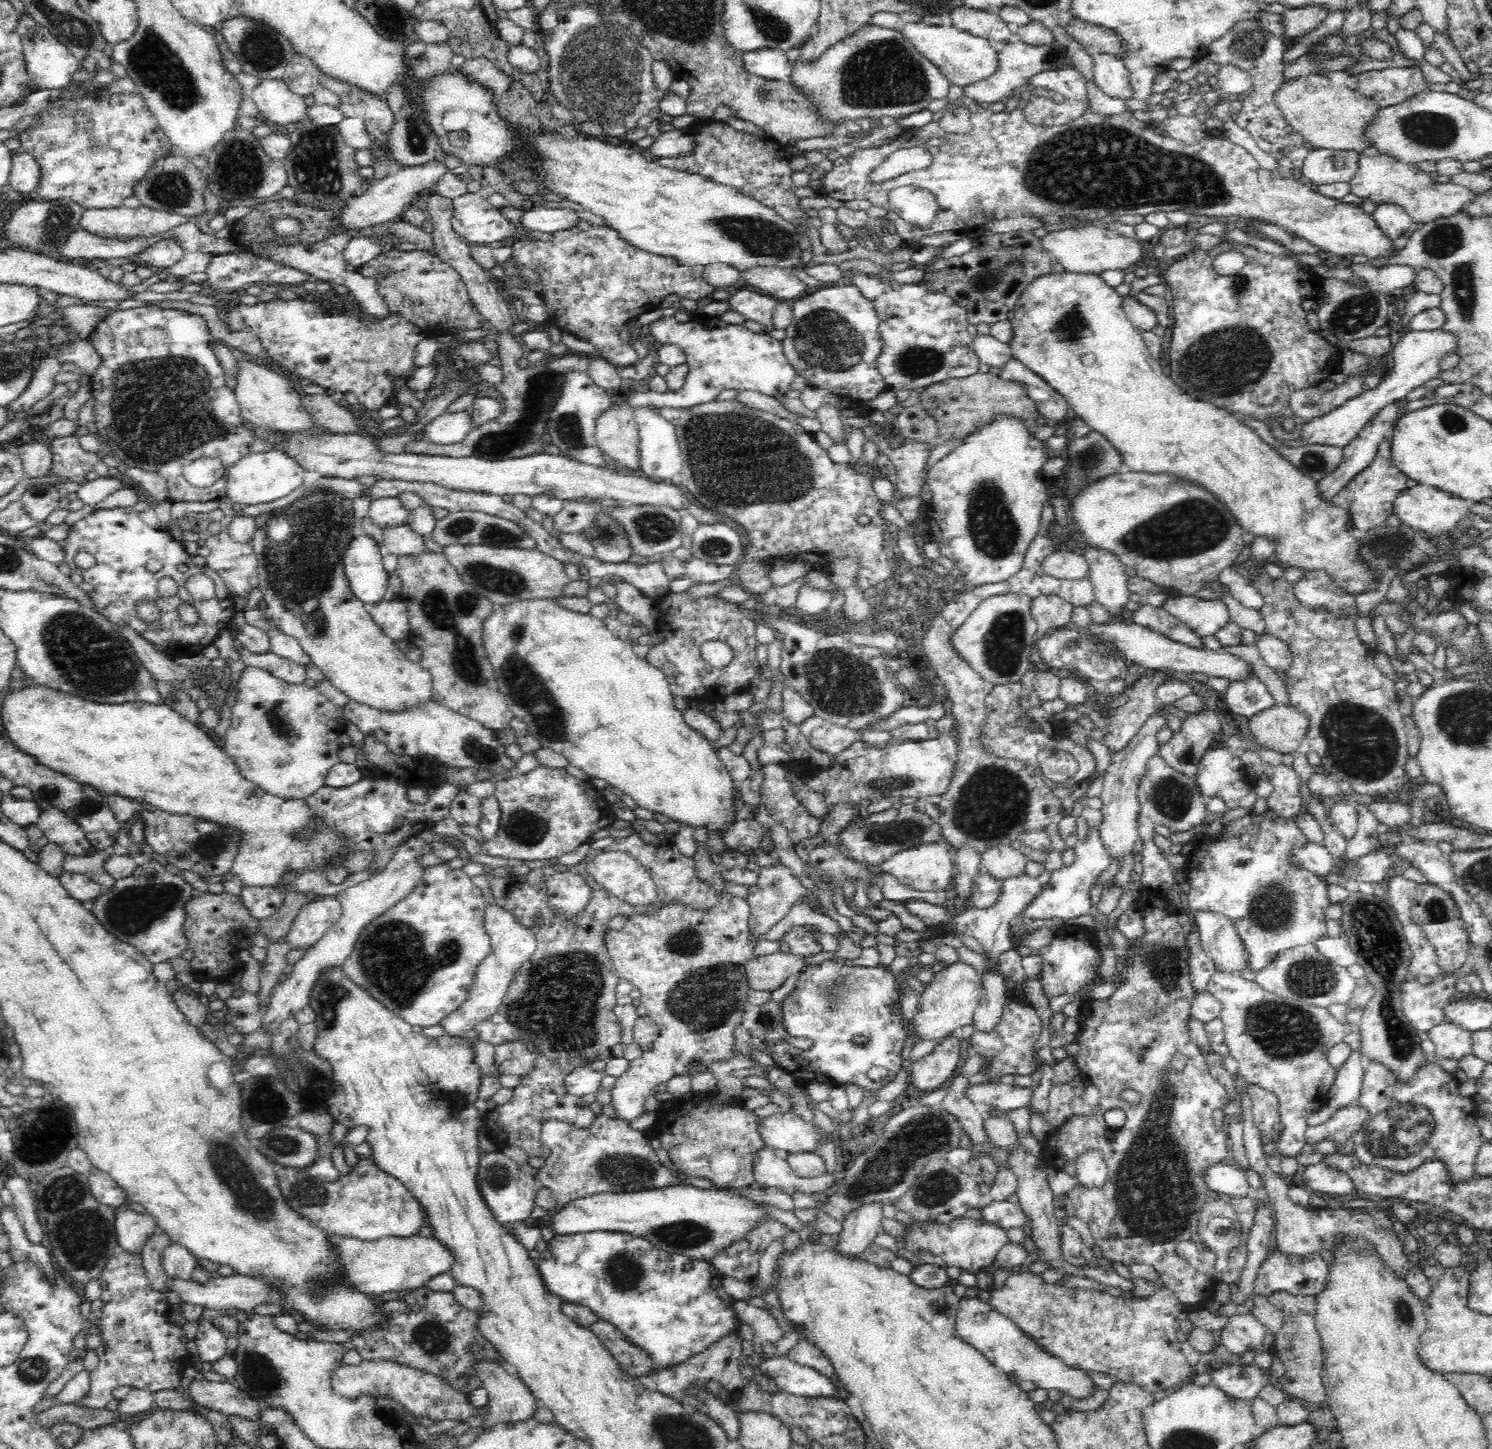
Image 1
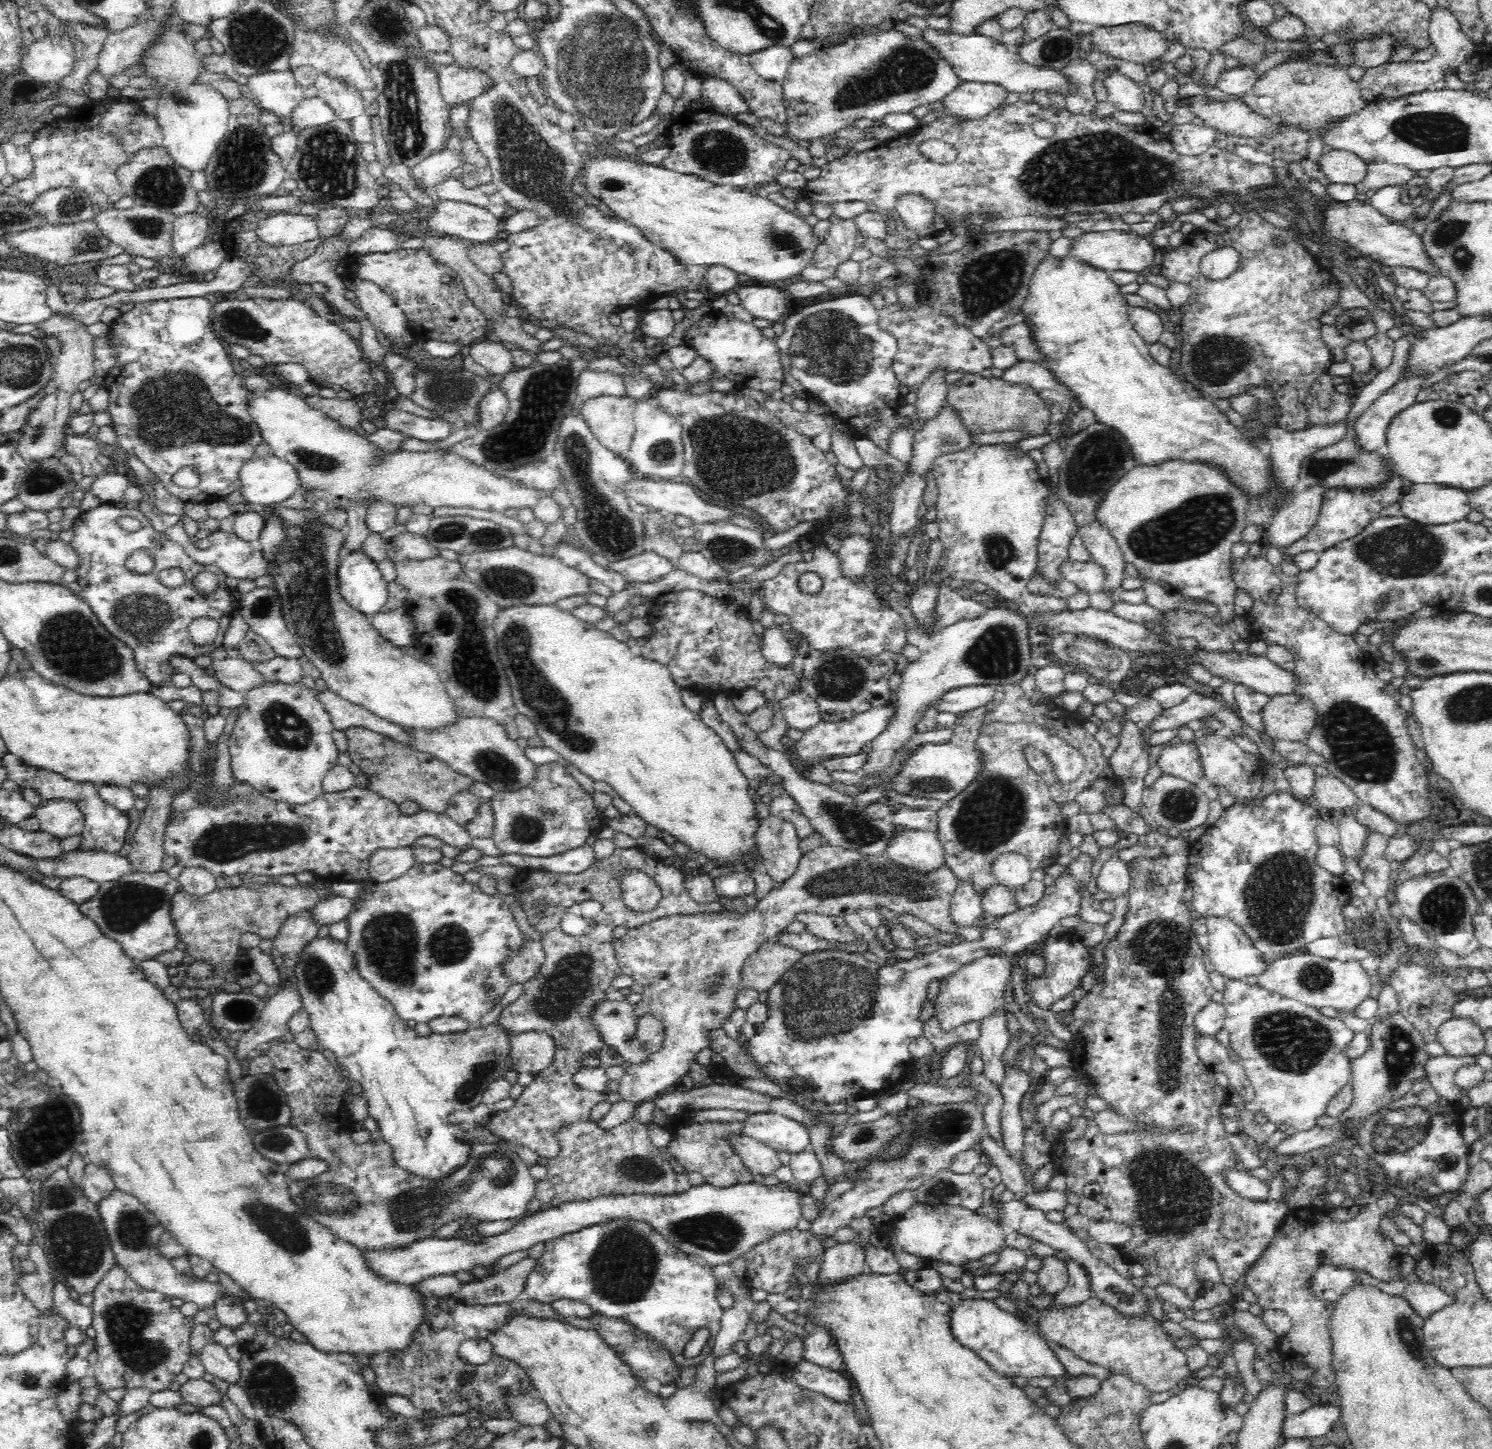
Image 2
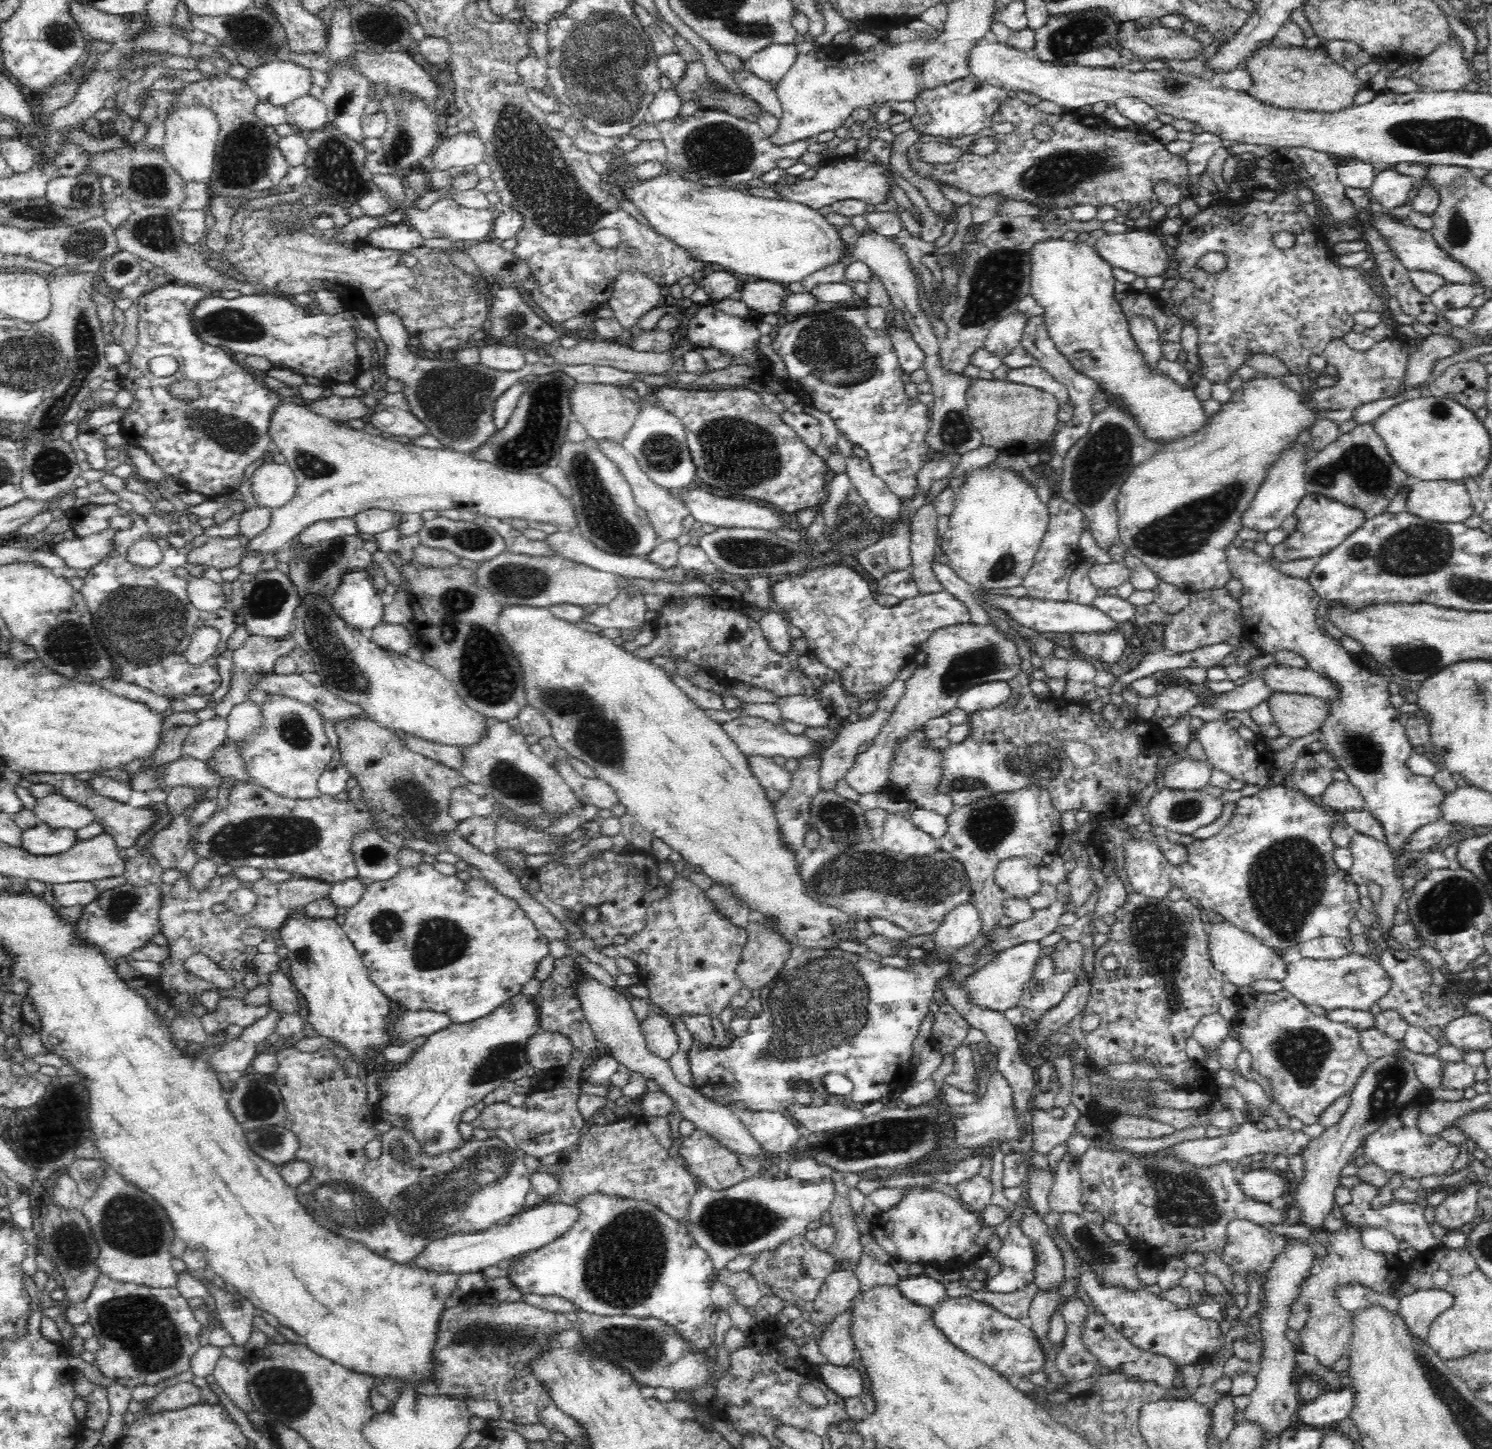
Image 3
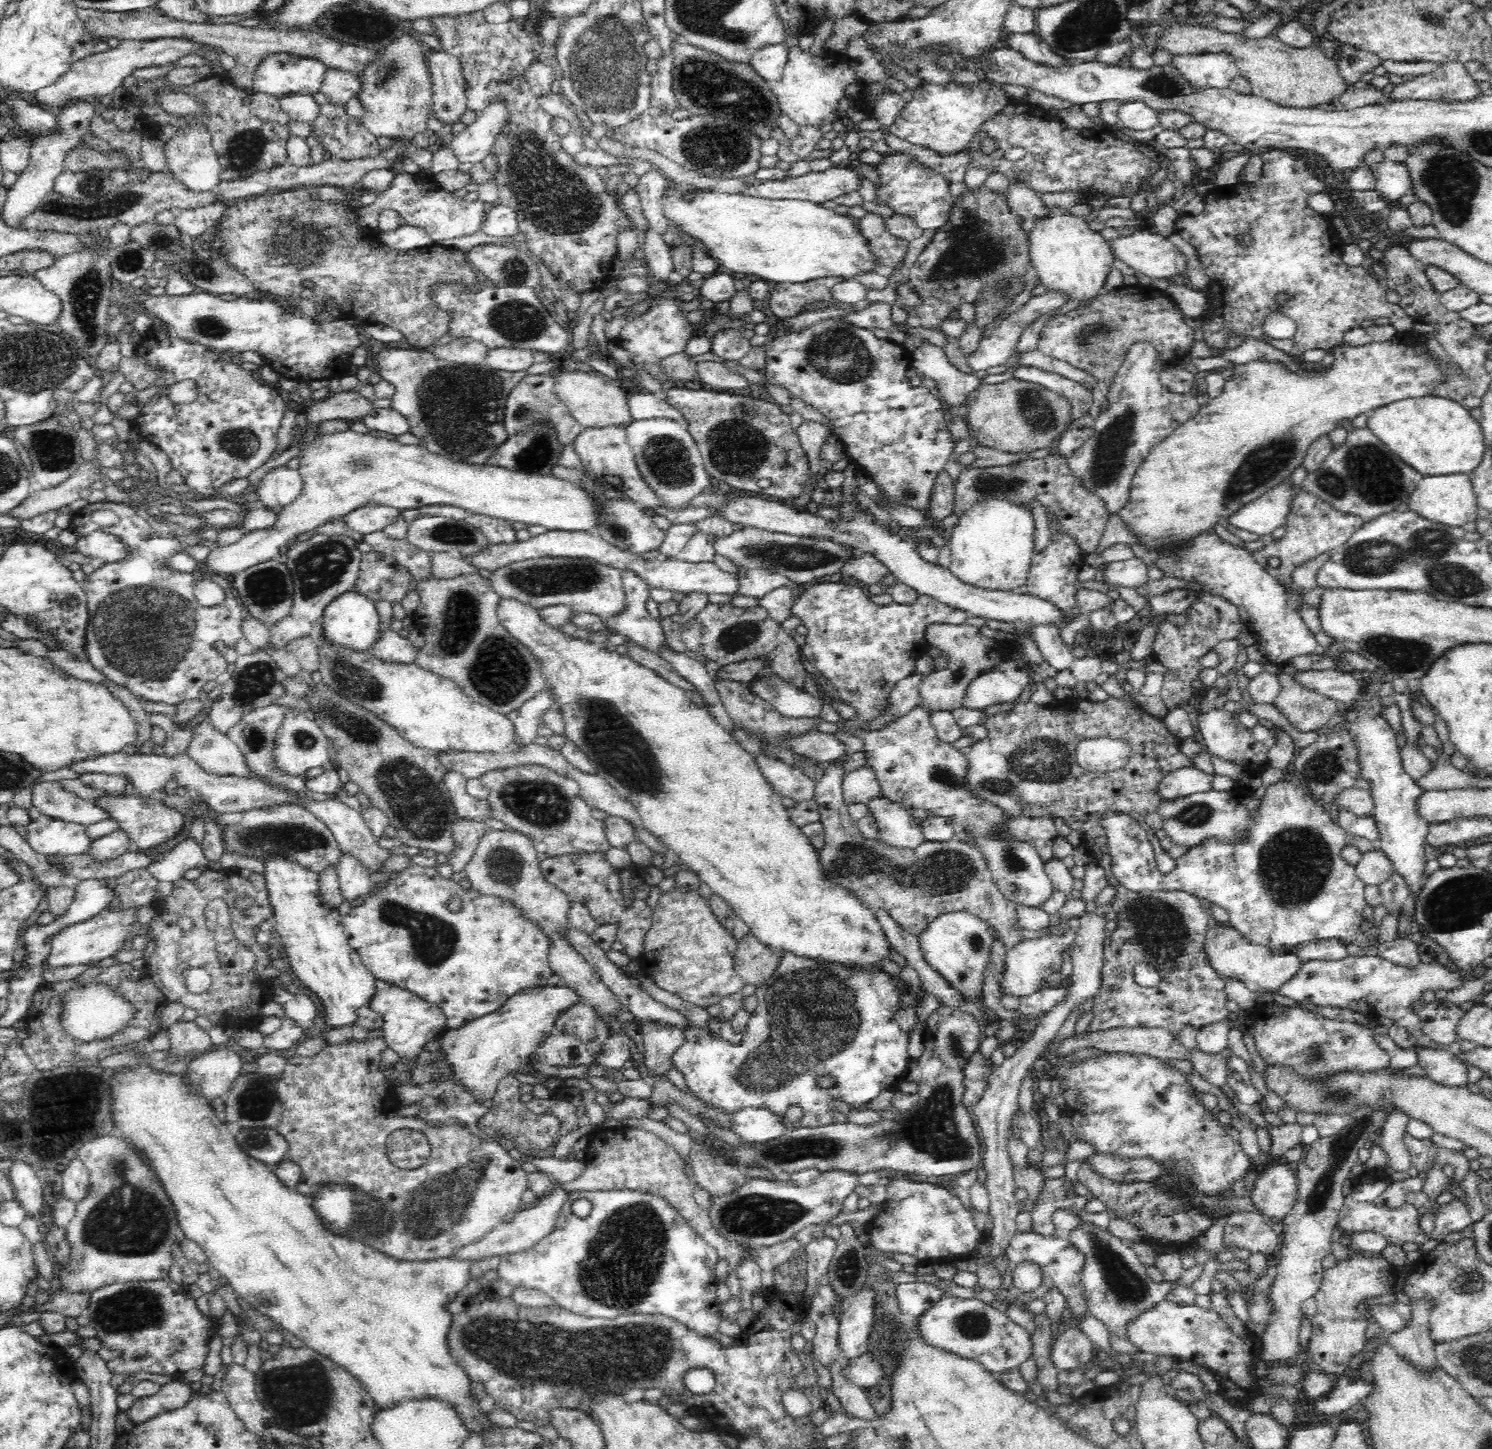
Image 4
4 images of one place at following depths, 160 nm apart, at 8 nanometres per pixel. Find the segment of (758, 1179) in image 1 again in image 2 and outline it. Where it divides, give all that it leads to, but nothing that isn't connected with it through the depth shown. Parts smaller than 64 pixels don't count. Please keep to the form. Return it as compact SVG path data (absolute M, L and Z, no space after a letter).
M746 1134L732 1136L732 1145L753 1176L774 1176L776 1170L782 1168L777 1150L767 1147Z

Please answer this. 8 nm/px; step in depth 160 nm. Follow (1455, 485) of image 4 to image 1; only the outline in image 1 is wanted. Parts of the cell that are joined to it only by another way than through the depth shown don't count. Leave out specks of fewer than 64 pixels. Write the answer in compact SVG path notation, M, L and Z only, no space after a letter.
M1418 483L1418 485L1406 488L1393 500L1393 514L1401 520L1405 526L1414 532L1421 532L1431 542L1436 542L1444 532L1450 532L1457 527L1461 520L1469 514L1471 503L1462 500L1440 489Z

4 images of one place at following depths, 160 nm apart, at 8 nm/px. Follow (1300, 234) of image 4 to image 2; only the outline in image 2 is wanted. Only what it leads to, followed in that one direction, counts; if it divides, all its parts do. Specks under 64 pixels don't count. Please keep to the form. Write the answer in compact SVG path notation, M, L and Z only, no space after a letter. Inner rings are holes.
M1245 211L1241 217L1240 224L1226 234L1195 229L1178 249L1164 252L1159 274L1166 280L1187 284L1192 289L1188 303L1177 310L1182 319L1180 370L1186 375L1186 383L1198 391L1202 390L1202 394L1211 400L1240 396L1250 390L1244 386L1266 386L1280 409L1276 424L1286 432L1304 430L1309 423L1304 397L1320 376L1328 374L1333 364L1332 351L1321 339L1320 316L1338 310L1342 287L1331 272L1304 248L1296 232L1276 228L1254 211ZM1276 240L1282 240L1282 244L1278 246ZM1222 246L1232 246L1240 252L1240 266L1224 280L1211 281L1201 274L1200 264L1204 256Z

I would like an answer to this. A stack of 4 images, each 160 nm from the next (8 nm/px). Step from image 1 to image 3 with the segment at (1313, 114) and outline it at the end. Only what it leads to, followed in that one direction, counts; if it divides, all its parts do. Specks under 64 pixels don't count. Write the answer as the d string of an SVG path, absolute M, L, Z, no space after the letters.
M1267 45L1256 49L1242 64L1250 71L1251 85L1247 93L1262 104L1274 108L1287 108L1306 112L1340 112L1356 105L1356 94L1366 88L1366 82L1356 77L1355 73L1336 64L1326 53L1322 45L1315 48L1304 46Z

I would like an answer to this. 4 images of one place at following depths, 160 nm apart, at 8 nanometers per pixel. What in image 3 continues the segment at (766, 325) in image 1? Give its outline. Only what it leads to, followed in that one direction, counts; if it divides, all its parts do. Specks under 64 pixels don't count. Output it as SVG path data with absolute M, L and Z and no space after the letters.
M764 280L748 282L741 292L741 302L764 316L767 314L778 315L790 295L785 285Z

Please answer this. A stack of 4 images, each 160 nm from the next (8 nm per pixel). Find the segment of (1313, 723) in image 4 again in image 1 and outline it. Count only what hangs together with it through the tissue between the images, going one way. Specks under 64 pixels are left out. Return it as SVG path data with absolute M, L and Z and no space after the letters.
M1272 706L1248 722L1248 734L1256 746L1282 755L1294 752L1305 740L1308 730L1308 719L1292 706Z

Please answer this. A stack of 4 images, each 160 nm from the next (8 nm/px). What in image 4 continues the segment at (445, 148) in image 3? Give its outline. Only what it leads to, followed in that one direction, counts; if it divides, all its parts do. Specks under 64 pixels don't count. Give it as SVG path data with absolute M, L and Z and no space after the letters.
M501 102L490 104L476 120L460 133L451 135L444 142L452 150L459 164L478 164L491 152L495 136L507 121L507 114Z

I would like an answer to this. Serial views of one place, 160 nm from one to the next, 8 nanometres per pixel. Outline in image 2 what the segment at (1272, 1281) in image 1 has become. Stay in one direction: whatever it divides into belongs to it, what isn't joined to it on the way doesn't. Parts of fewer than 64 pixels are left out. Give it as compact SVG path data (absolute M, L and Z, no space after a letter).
M1320 1264L1309 1280L1309 1289L1320 1300L1334 1302L1358 1276L1353 1270L1332 1264Z

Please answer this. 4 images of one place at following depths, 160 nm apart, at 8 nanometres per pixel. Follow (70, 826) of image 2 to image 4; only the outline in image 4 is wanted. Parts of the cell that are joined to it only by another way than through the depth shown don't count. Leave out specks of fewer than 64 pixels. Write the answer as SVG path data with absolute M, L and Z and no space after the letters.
M58 781L34 784L31 799L32 806L36 806L40 814L54 820L80 824L85 828L109 818L101 808L94 806L91 800L68 792Z

